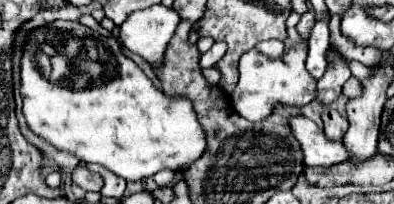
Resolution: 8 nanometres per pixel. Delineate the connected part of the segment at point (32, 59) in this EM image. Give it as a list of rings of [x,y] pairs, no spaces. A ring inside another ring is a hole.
[[[54,21],[52,25],[34,31],[34,37],[24,45],[20,59],[20,95],[24,99],[24,117],[34,135],[46,139],[60,151],[66,151],[80,161],[98,163],[126,181],[142,181],[160,169],[182,169],[196,161],[204,149],[204,131],[196,119],[192,103],[184,97],[166,97],[158,91],[142,69],[128,59],[114,37],[102,37],[94,29],[78,21]],[[48,31],[70,31],[76,37],[94,37],[106,49],[104,81],[86,89],[70,89],[50,83],[38,67],[38,41]]]

